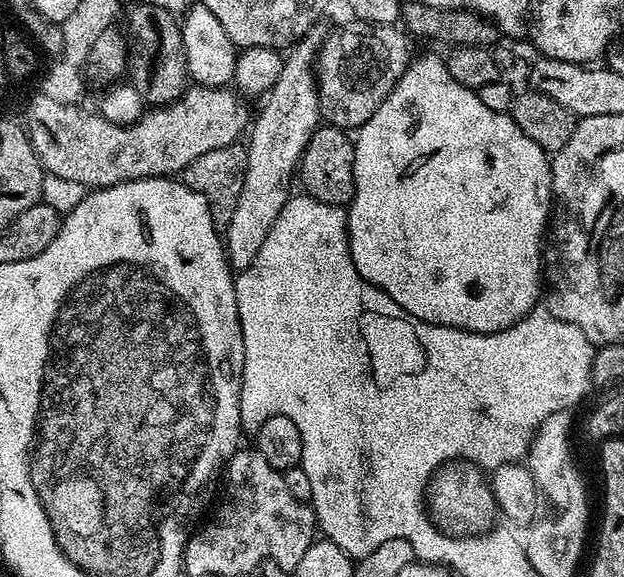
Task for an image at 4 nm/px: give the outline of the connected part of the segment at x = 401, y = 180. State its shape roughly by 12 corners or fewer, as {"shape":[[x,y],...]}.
{"shape":[[440,56],[357,130],[347,245],[417,318],[540,303],[551,162]]}

